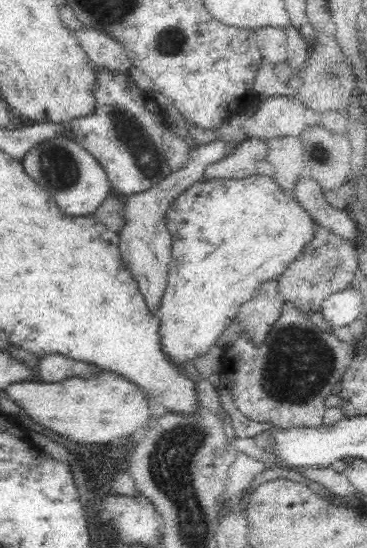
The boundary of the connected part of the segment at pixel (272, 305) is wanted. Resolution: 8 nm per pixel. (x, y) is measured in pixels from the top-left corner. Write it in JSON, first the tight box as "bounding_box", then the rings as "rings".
{"bounding_box":[236,280,284,345],"rings":[[[278,280],[259,283],[255,295],[241,305],[236,321],[255,345],[263,343],[271,326],[279,319],[284,301],[278,292]]]}

